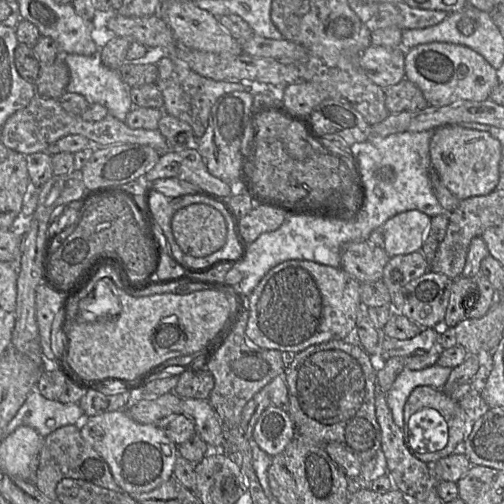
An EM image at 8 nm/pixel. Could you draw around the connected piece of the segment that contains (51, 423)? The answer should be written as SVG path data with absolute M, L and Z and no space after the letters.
M33 388L24 404L5 427L4 437L17 427L25 425L45 438L60 427L75 425L83 414L84 411L78 403L64 404L58 400L49 400L37 388Z

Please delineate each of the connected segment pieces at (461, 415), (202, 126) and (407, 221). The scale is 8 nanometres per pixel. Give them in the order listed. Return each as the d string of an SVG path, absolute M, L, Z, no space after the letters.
M418 386L410 393L404 406L403 433L410 452L421 461L434 465L441 458L461 450L470 434L470 422L460 403L442 389Z
M167 54L157 55L156 57L153 56L153 62L157 65L158 68L158 78L156 84L160 91L162 92L164 98L163 105L164 113L169 114L181 121L188 123L191 126L193 134L196 139L199 139L204 135L206 128L208 126L211 108L220 97L234 91L249 92L249 88L245 84L245 81L250 80L242 80L240 82L215 81L199 75L198 73L191 70L182 61L176 59L175 57L171 57Z
M409 210L389 218L381 227L383 248L389 257L421 250L431 217L419 210Z

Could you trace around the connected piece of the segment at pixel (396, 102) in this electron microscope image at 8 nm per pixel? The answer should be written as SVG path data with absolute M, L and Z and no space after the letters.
M406 78L393 86L384 88L384 95L385 107L390 114L414 112L429 105L419 87Z

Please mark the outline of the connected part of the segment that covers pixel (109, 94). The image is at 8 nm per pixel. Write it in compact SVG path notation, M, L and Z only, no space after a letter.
M101 50L93 55L63 54L63 60L70 71L70 81L66 92L77 93L85 97L88 103L101 104L118 120L125 122L128 113L133 108L130 98L130 87L125 84L119 71L106 67L101 60Z

